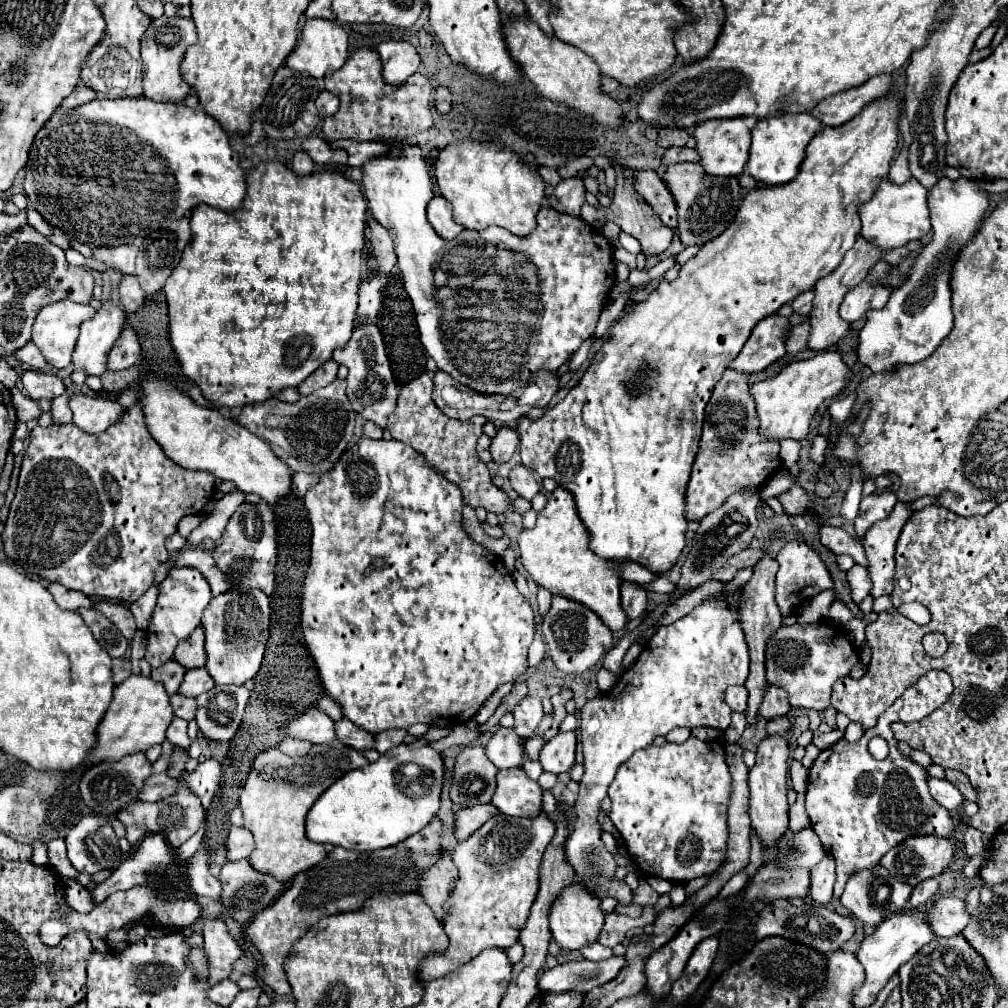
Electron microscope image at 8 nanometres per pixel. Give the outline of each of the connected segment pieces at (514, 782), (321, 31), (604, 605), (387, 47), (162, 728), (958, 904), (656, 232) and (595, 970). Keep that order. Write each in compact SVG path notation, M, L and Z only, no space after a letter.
M520 768L498 770L492 804L506 816L534 818L542 808L542 790Z
M312 18L306 20L302 26L302 36L294 48L294 52L286 58L284 66L296 70L296 72L308 72L312 78L324 78L324 74L340 70L342 64L348 58L348 34L338 22L324 20L324 18Z
M556 488L550 494L546 508L538 514L536 526L530 530L524 528L518 534L518 552L522 566L540 588L546 588L554 596L562 594L590 608L610 630L622 630L626 626L628 620L620 606L622 580L618 578L618 568L614 562L596 558L596 554L588 550L588 534L576 514L572 494L564 488Z
M380 42L378 44L378 54L382 60L382 76L386 84L402 84L408 76L412 76L420 64L420 56L416 48L408 42Z
M132 674L120 686L114 688L112 702L96 728L98 740L88 760L84 762L84 768L96 766L100 762L116 762L128 754L144 752L154 744L162 744L166 740L166 728L172 718L174 714L164 686L160 686L158 682L152 682L152 678L148 676Z
M940 896L932 900L924 910L924 920L936 936L956 936L968 924L968 914L964 914L964 902L956 896Z
M614 166L614 168L616 168L616 176L618 176L618 178L616 178L616 192L614 192L614 198L612 198L612 206L610 206L610 208L597 208L585 201L581 208L581 218L590 225L592 225L595 220L603 218L614 222L614 224L618 224L624 232L628 232L630 236L634 236L634 238L640 242L642 254L644 254L646 258L666 252L666 250L670 248L670 242L672 242L672 238L674 238L674 232L668 230L668 228L664 228L662 222L656 218L656 212L632 190L632 186L626 184L624 174L620 174L620 166Z
M610 956L602 962L590 960L570 960L558 964L550 970L544 970L538 978L538 990L550 994L564 994L564 992L590 992L596 986L602 986L618 976L618 972L626 966L624 956Z

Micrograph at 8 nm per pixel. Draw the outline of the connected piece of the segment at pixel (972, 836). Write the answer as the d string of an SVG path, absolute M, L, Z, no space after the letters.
M966 828L964 832L964 850L966 856L972 858L976 854L980 854L984 850L984 842L982 842L982 832L974 830L974 828Z

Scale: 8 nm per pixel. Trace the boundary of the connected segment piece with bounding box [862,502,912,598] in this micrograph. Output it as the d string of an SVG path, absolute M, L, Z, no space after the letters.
M896 504L892 514L868 528L862 546L868 558L868 572L872 578L870 596L878 598L890 594L894 588L894 546L906 518L910 518L908 504Z

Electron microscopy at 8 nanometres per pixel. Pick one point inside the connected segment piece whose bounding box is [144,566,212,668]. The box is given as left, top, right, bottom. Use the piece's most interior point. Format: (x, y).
(182, 597)

